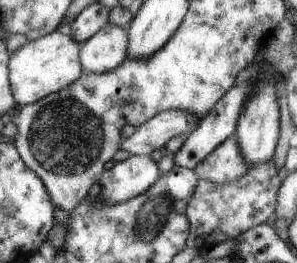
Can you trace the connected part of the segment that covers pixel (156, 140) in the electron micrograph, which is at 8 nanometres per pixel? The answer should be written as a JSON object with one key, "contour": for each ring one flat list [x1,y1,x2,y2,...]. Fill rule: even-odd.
{"contour":[[167,109,140,124,132,136,122,139,120,149,130,155,150,156,161,150,173,137,180,137,198,127,201,118,181,109],[190,122,190,123,189,123]]}

